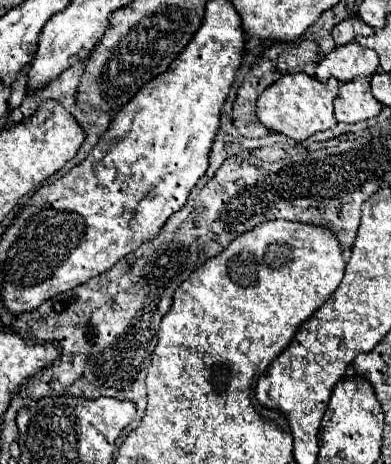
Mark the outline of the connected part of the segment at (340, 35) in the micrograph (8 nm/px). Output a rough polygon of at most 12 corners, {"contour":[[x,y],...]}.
{"contour":[[348,17],[332,29],[336,45],[372,35],[374,29],[358,17]]}

